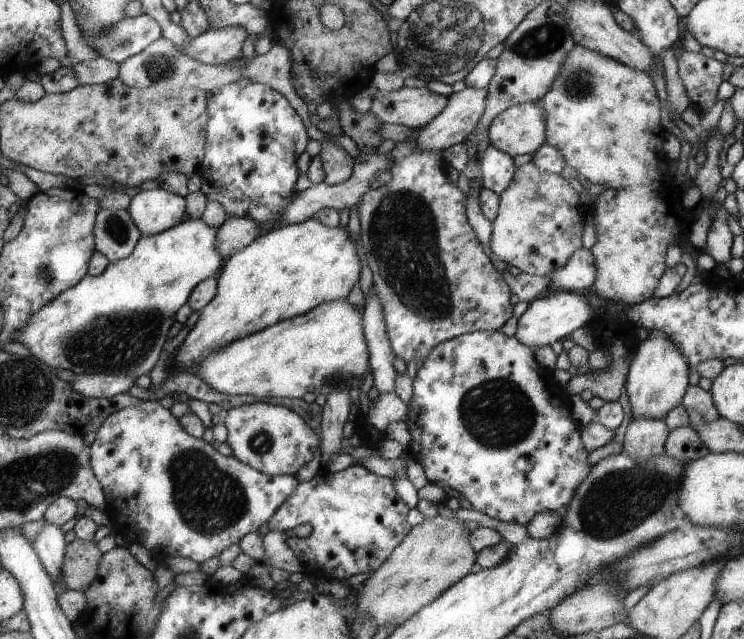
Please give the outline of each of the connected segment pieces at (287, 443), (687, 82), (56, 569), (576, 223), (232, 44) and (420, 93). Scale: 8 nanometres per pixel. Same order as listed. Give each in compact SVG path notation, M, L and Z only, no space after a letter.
M258 400L254 403L244 403L240 406L228 409L221 417L227 428L227 443L232 449L234 458L241 463L272 476L296 475L296 472L308 464L321 445L321 440L314 434L314 430L298 416L296 412L278 405L269 404L266 400Z
M685 50L677 58L677 65L692 109L701 116L706 114L718 100L719 86L723 82L724 63L708 58L702 53Z
M46 523L36 537L36 550L47 569L47 573L54 580L57 597L60 598L69 588L65 585L63 575L66 540L64 532L56 525Z
M547 142L536 149L530 163L517 167L512 182L500 195L499 214L492 221L493 231L489 240L490 250L507 266L517 266L522 273L529 275L550 276L556 269L562 269L582 246L584 222L578 210L580 193L576 192L568 180L558 176L565 166L560 151Z
M242 27L206 31L184 47L178 47L190 58L207 64L222 64L236 59L243 50L243 42L250 36Z
M402 87L394 92L376 90L370 112L382 123L419 130L446 108L449 97L422 88Z

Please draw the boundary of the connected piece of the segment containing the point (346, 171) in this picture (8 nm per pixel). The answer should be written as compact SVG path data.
M332 137L329 141L321 143L323 149L319 157L325 170L323 182L327 185L335 185L348 180L354 172L355 159L342 146L335 144Z

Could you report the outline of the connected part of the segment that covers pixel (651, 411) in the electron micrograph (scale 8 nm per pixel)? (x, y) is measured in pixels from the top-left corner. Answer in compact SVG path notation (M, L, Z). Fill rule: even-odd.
M663 331L640 341L635 357L632 358L631 374L627 378L627 394L633 418L665 420L666 414L680 404L687 392L688 362L675 344L675 340Z

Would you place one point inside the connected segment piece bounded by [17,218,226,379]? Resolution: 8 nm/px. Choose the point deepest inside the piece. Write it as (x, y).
(116, 323)

